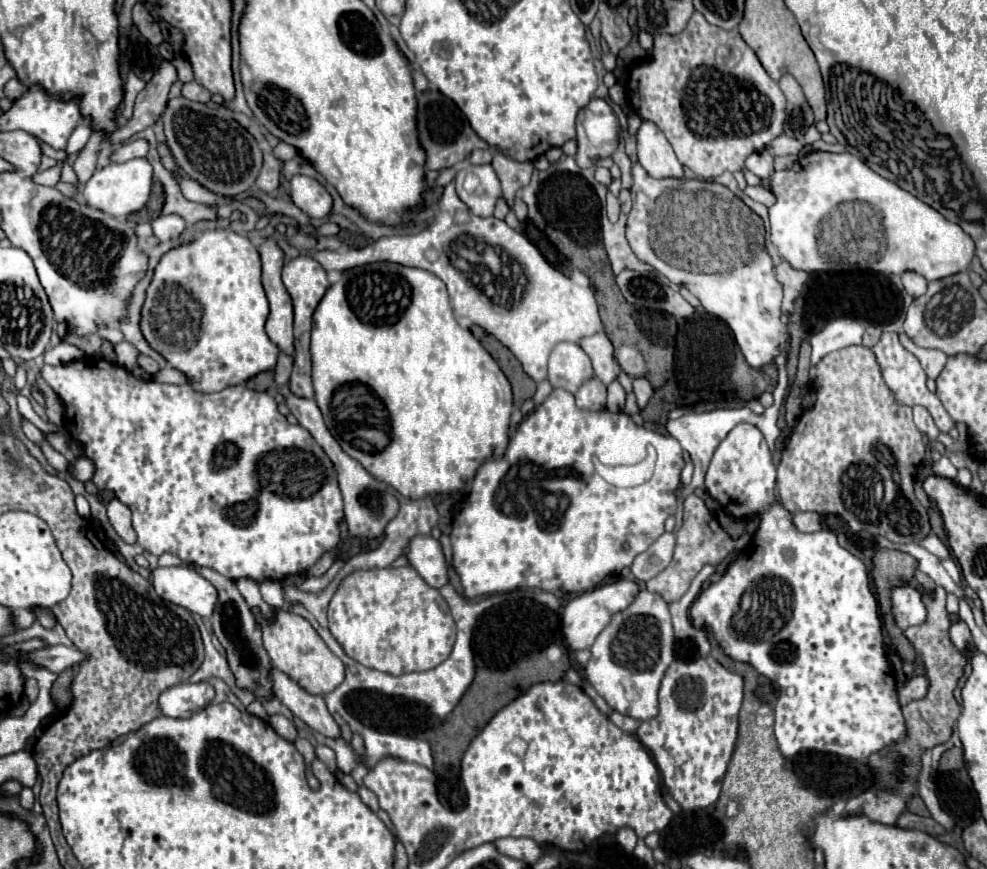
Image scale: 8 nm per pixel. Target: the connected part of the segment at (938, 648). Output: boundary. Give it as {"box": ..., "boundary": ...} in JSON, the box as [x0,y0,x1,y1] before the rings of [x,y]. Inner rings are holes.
{"box":[846,586,966,824],"boundary":[[[936,586],[934,596],[926,596],[924,602],[928,606],[928,622],[924,626],[904,630],[904,636],[914,646],[916,658],[922,660],[924,676],[930,682],[928,694],[920,700],[910,702],[904,708],[906,736],[866,758],[866,764],[872,770],[872,784],[862,794],[850,798],[846,804],[846,814],[862,812],[862,814],[868,814],[868,818],[882,822],[882,824],[896,824],[898,816],[902,812],[906,812],[906,806],[918,788],[924,752],[950,740],[954,726],[958,722],[960,710],[962,710],[954,698],[954,688],[958,684],[958,678],[964,672],[966,658],[948,640],[950,620],[948,620],[948,612],[946,612],[946,590],[942,586]]]}

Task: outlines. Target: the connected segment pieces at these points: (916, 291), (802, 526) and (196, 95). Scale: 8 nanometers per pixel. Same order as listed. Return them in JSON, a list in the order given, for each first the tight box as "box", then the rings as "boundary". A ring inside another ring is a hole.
[{"box":[902,272,928,298],"boundary":[[[904,272],[902,274],[902,284],[904,284],[906,292],[912,298],[918,298],[918,296],[922,296],[926,292],[926,284],[928,282],[920,274],[916,274],[916,272]]]},{"box":[792,512,820,532],"boundary":[[[796,512],[792,516],[796,530],[800,532],[816,532],[820,530],[820,516],[816,512]]]},{"box":[182,82,210,102],"boundary":[[[188,82],[182,86],[182,96],[188,98],[188,100],[194,100],[194,102],[208,102],[210,100],[210,92],[204,90],[200,84],[196,82]]]}]

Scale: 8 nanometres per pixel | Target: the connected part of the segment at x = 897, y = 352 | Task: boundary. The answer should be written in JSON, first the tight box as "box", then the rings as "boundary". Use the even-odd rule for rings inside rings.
{"box":[872,334,954,432],"boundary":[[[882,334],[880,342],[876,346],[872,346],[872,352],[876,354],[876,362],[882,370],[882,378],[886,382],[886,386],[892,390],[894,398],[898,404],[902,406],[924,406],[928,408],[928,412],[932,414],[934,418],[934,424],[938,426],[940,432],[948,432],[954,422],[952,418],[948,416],[948,412],[944,410],[942,402],[936,398],[936,394],[932,394],[928,388],[926,388],[926,374],[918,362],[918,358],[914,354],[910,354],[898,340],[898,334]]]}

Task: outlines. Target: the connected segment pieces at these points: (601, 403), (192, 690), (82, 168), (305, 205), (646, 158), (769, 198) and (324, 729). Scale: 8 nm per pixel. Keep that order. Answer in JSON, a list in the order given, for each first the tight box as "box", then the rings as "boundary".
[{"box":[576,378,606,412],"boundary":[[[592,378],[592,382],[586,382],[578,392],[576,392],[576,406],[598,412],[606,408],[606,386],[598,380]]]},{"box":[158,682,214,718],"boundary":[[[182,682],[164,690],[158,698],[160,712],[170,718],[190,718],[194,712],[204,710],[214,698],[214,688],[208,682]]]},{"box":[74,132,102,188],"boundary":[[[92,132],[90,140],[86,142],[86,146],[80,150],[76,162],[74,162],[74,172],[78,174],[78,186],[82,188],[82,184],[88,182],[88,178],[94,174],[96,170],[96,156],[100,152],[100,142],[102,142],[102,132]]]},{"box":[290,176,332,218],"boundary":[[[294,176],[290,180],[290,200],[310,218],[322,218],[322,216],[326,218],[332,208],[330,194],[314,178],[308,178],[308,176]]]},{"box":[638,122,684,178],"boundary":[[[642,122],[638,134],[638,162],[652,178],[684,178],[684,168],[678,162],[670,142],[652,122]]]},{"box":[744,185,776,207],"boundary":[[[748,185],[744,189],[744,193],[750,198],[754,199],[755,201],[758,201],[766,205],[767,207],[772,206],[774,202],[776,201],[774,195],[770,191],[760,186],[749,186]]]},{"box":[268,668,340,738],"boundary":[[[270,668],[268,680],[272,682],[274,696],[284,706],[288,706],[296,718],[304,720],[312,730],[316,730],[324,736],[330,736],[330,738],[340,736],[340,728],[334,722],[332,714],[326,710],[322,696],[306,692],[290,676],[286,676],[284,672],[280,672],[276,668]]]}]

